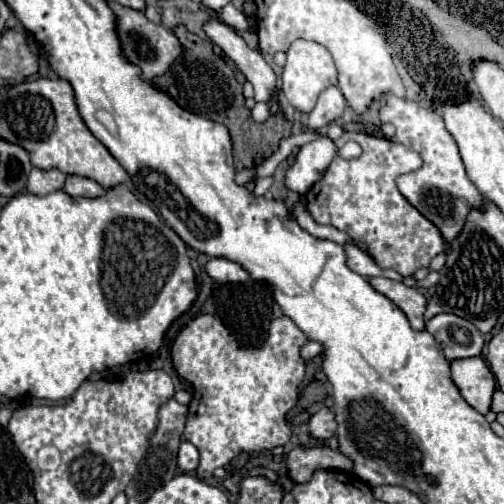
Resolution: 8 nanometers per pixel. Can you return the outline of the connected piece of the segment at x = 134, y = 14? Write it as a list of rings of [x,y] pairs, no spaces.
[[[109,2],[109,6],[117,14],[117,30],[119,30],[119,38],[121,38],[121,48],[123,48],[125,56],[129,58],[129,62],[141,66],[145,80],[163,76],[167,72],[167,68],[173,64],[173,60],[179,58],[179,54],[181,54],[181,42],[177,40],[177,36],[169,28],[149,22],[145,18],[145,14],[139,10],[125,8],[115,2]]]

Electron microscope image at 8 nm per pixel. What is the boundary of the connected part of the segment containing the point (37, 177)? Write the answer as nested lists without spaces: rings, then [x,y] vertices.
[[[33,168],[29,174],[27,190],[31,194],[45,196],[45,194],[51,194],[55,190],[61,190],[65,184],[65,178],[67,176],[59,170],[37,170],[37,168]]]

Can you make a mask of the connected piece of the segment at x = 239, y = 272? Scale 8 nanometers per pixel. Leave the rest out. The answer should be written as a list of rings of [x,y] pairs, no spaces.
[[[211,258],[205,264],[205,272],[217,282],[217,284],[229,284],[229,282],[247,282],[249,274],[235,262],[229,262],[225,258]]]

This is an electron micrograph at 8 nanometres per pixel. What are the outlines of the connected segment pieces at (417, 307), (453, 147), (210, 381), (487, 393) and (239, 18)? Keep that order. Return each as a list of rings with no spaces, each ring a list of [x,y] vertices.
[[[369,278],[369,282],[377,292],[387,296],[405,312],[415,330],[425,330],[423,314],[427,308],[427,300],[417,288],[409,288],[403,282],[393,282],[387,278]]]
[[[389,94],[387,104],[379,110],[379,118],[381,122],[389,122],[397,128],[393,136],[395,142],[409,146],[421,154],[423,166],[411,174],[397,178],[397,188],[413,208],[417,208],[427,220],[431,220],[437,226],[439,234],[445,240],[445,246],[451,248],[453,240],[461,234],[465,226],[465,216],[475,208],[483,208],[485,202],[479,190],[473,186],[473,182],[465,174],[465,166],[459,154],[457,142],[445,128],[443,116],[439,112],[421,108],[419,104],[411,100],[393,98]]]
[[[209,314],[197,316],[179,332],[171,346],[171,360],[181,380],[193,388],[183,438],[199,450],[199,466],[195,470],[199,478],[211,478],[215,468],[225,466],[241,452],[263,452],[289,442],[291,430],[285,416],[297,404],[297,386],[305,376],[305,362],[299,356],[299,348],[305,342],[305,334],[301,334],[301,330],[297,330],[297,326],[293,326],[293,322],[285,316],[271,322],[269,336],[261,348],[241,348],[225,330],[223,322],[219,318],[211,318]]]
[[[465,358],[461,362],[451,362],[451,372],[463,398],[481,414],[491,410],[491,398],[495,392],[495,376],[487,364],[477,358]]]
[[[229,4],[229,6],[225,6],[225,10],[221,12],[221,16],[219,16],[227,26],[231,26],[231,28],[235,28],[237,32],[243,32],[243,30],[247,30],[247,20],[245,20],[245,16],[233,6],[233,4]]]

